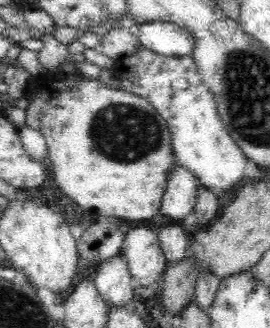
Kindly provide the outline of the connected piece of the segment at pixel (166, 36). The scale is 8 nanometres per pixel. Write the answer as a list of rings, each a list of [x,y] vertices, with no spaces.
[[[149,21],[135,28],[141,45],[161,56],[180,57],[193,52],[196,38],[177,23]]]

